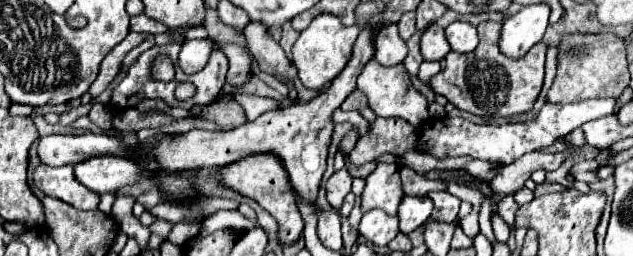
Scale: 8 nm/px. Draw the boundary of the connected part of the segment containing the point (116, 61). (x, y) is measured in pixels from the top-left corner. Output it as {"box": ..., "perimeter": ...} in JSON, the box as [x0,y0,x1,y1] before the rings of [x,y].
{"box":[90,32,148,98],"perimeter":[[[130,32],[104,60],[102,60],[102,64],[100,64],[100,72],[98,72],[98,78],[94,80],[94,84],[90,86],[90,94],[92,94],[92,98],[96,98],[98,94],[102,94],[106,88],[102,88],[102,84],[110,84],[112,82],[112,78],[118,74],[118,68],[122,66],[122,58],[134,48],[134,46],[138,46],[140,42],[144,42],[144,38],[146,38],[148,34],[144,34],[144,32]]]}

